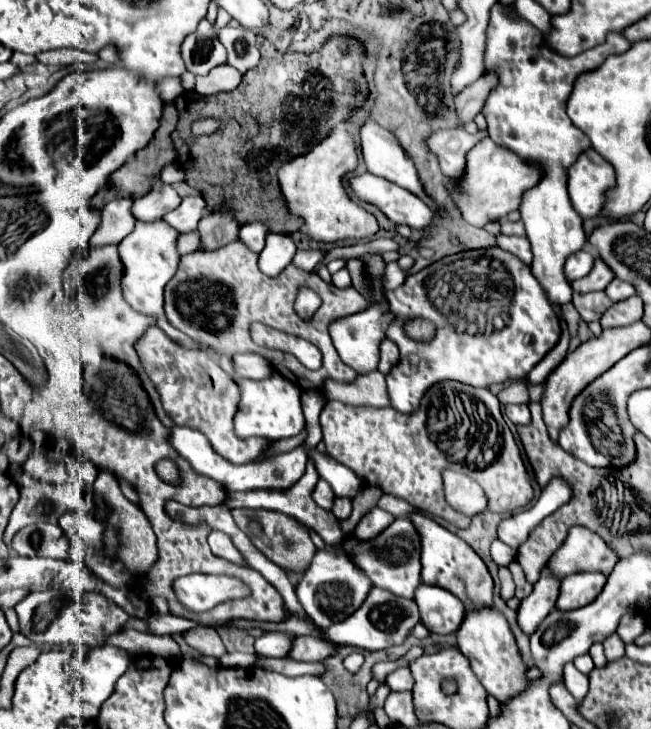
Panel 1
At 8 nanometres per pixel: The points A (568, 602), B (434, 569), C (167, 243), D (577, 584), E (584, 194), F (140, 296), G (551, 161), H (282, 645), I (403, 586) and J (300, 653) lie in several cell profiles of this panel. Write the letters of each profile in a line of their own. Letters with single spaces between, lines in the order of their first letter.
A D
B
C F
E
G
H
I
J

